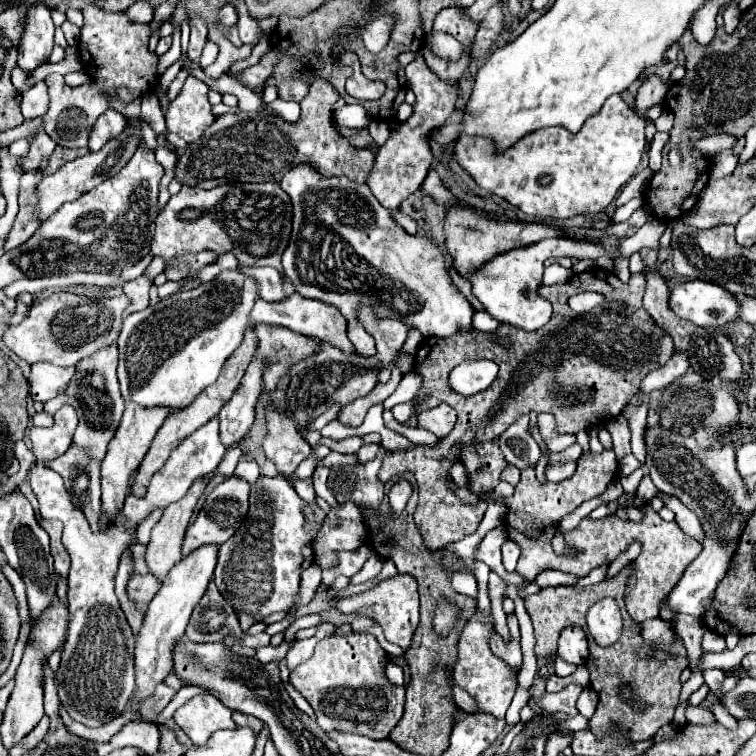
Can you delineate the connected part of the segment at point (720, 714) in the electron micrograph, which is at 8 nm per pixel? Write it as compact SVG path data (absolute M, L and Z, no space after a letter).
M719 700L715 702L710 711L714 714L718 723L724 725L726 729L738 729L738 721L730 717L730 714L724 709Z

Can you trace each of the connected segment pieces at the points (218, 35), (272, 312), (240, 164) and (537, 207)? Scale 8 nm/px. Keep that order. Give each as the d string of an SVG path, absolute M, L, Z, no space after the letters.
M217 25L208 29L208 39L215 42L219 47L219 56L214 65L209 65L204 69L204 73L208 77L212 77L212 79L218 79L222 73L227 72L231 64L247 58L253 48L252 45L243 45L239 48L235 47L223 36Z
M298 293L290 295L288 299L284 299L280 303L268 303L264 299L258 299L254 309L252 309L252 321L254 323L268 323L268 325L278 325L278 327L288 327L296 333L326 341L330 345L336 345L346 354L355 351L354 345L346 337L344 315L334 305L328 305L328 303L316 301L316 299L306 299L306 297L300 297Z
M314 75L312 83L310 83L310 91L308 95L300 101L302 107L302 115L296 123L288 123L276 115L270 115L266 111L240 111L240 113L226 113L216 117L216 121L204 131L202 139L198 139L196 143L186 145L184 151L180 151L178 161L174 165L174 179L178 179L180 183L186 183L190 187L204 187L204 189L214 189L216 185L226 185L226 183L264 183L264 181L282 181L284 173L288 169L294 169L296 165L312 165L318 173L328 175L336 175L336 177L348 177L356 183L366 185L368 181L368 173L372 169L372 161L374 155L370 149L356 149L350 147L348 141L336 131L334 127L334 113L332 107L334 103L340 99L338 89L326 81L320 79L320 75Z
M612 95L598 115L592 115L578 133L568 133L568 129L556 125L548 129L538 129L536 133L528 133L522 137L512 149L504 149L504 153L496 153L492 149L492 141L486 137L468 137L466 133L456 139L454 155L462 169L486 191L504 197L508 203L516 205L534 219L568 219L574 215L596 215L604 211L620 193L620 189L630 181L636 173L640 157L644 153L646 137L644 137L644 119L638 117L622 95Z

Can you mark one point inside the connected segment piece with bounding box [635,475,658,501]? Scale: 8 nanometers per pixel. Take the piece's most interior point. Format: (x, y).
(647, 490)

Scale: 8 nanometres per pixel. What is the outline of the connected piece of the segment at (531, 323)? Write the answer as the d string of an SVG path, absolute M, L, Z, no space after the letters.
M648 221L636 231L636 235L624 239L622 245L616 247L616 249L606 249L600 243L576 241L576 239L570 239L570 237L558 237L558 239L538 241L538 243L534 243L530 247L524 247L524 249L506 251L500 257L488 261L482 269L478 269L472 275L472 279L470 279L472 293L482 301L486 311L492 317L496 317L498 321L520 327L524 331L536 331L544 323L548 323L550 317L552 317L552 303L548 303L546 299L542 299L538 295L538 289L542 285L544 261L546 259L551 257L569 257L575 260L595 260L598 257L608 257L608 259L626 257L628 259L632 253L636 253L636 249L642 249L642 247L650 247L654 251L660 251L660 237L662 237L664 229L666 229L664 221Z

